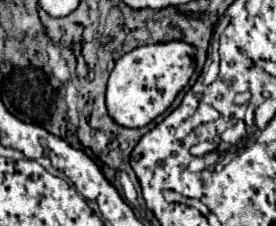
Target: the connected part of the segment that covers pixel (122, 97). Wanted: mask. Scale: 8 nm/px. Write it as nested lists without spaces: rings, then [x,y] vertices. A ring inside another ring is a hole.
[[[184,40],[140,46],[124,54],[116,62],[108,80],[108,92],[106,92],[108,114],[114,118],[114,122],[126,128],[140,128],[152,122],[156,116],[160,116],[170,108],[178,92],[192,78],[194,56],[196,56],[194,46],[186,44]]]

